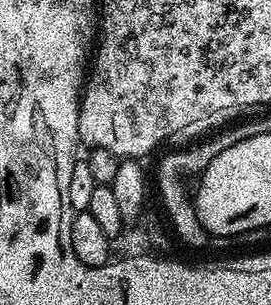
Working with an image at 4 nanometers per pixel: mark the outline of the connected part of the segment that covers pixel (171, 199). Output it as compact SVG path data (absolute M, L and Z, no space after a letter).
M234 127L231 131L222 131L215 139L206 139L203 143L198 143L195 147L190 147L187 151L174 151L171 155L166 155L158 163L158 195L162 198L162 207L166 210L165 218L172 228L173 234L183 239L190 247L202 247L208 240L208 233L200 221L198 211L194 208L194 195L192 188L196 180L208 169L208 165L224 149L236 145L241 139L245 139L248 134L247 128Z

